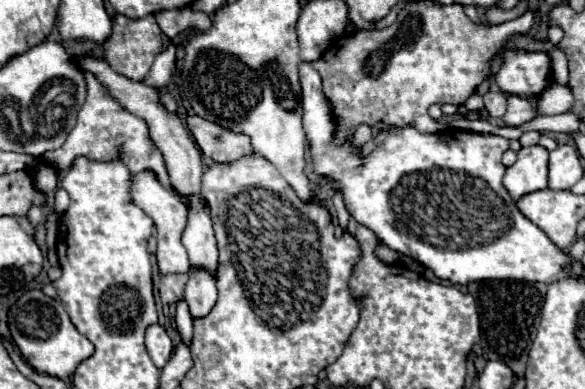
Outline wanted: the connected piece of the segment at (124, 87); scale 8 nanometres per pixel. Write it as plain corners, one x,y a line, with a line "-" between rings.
76,56
76,62
78,62
78,66
80,66
82,72
92,72
100,80
100,84
108,90
108,94
120,102
120,106
124,110
128,110
134,116
140,116
148,124
150,138
156,144
156,148
160,150
160,154
164,156
164,164
166,164
166,170
168,170
168,176
170,176
174,192
182,200
196,196
206,206
206,200
200,194
200,180
202,180
202,156
200,156
200,150
198,150
196,142
192,140
192,136
188,134
186,126
182,124
180,116
176,112
168,112
164,108
164,104
160,102
160,92
156,88
144,86
142,82
130,80
126,76
120,76
118,72
114,72
108,66
108,62
100,60
100,58
94,58
94,56

